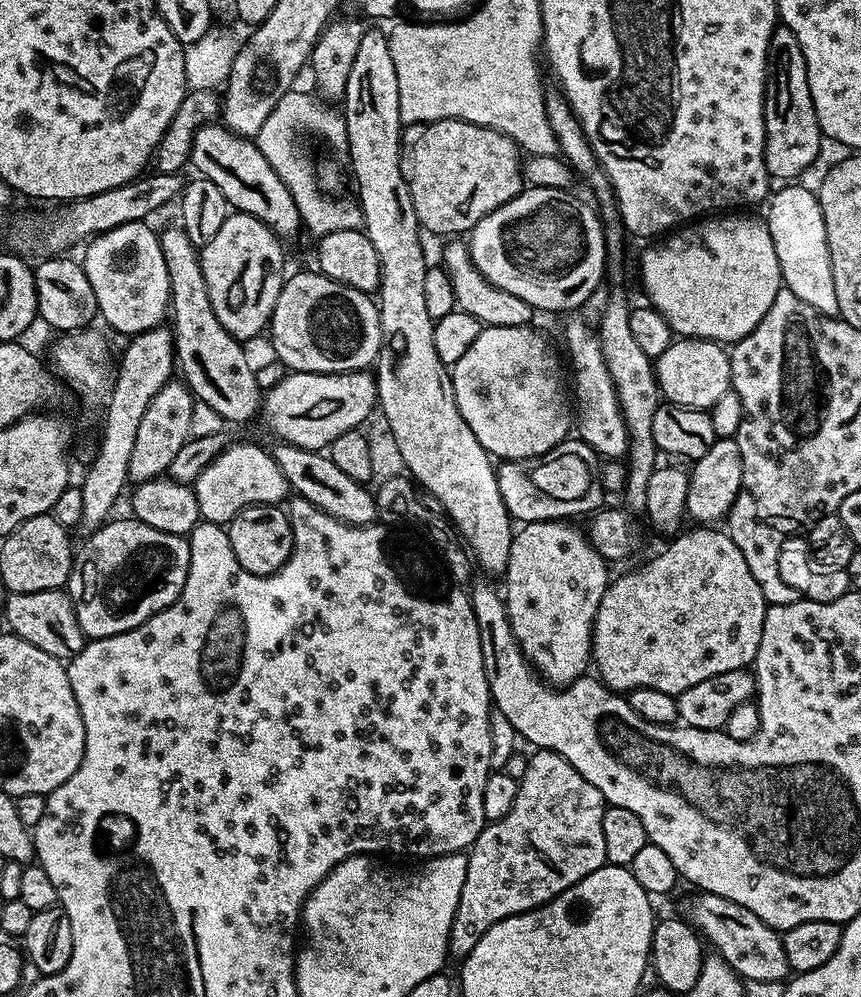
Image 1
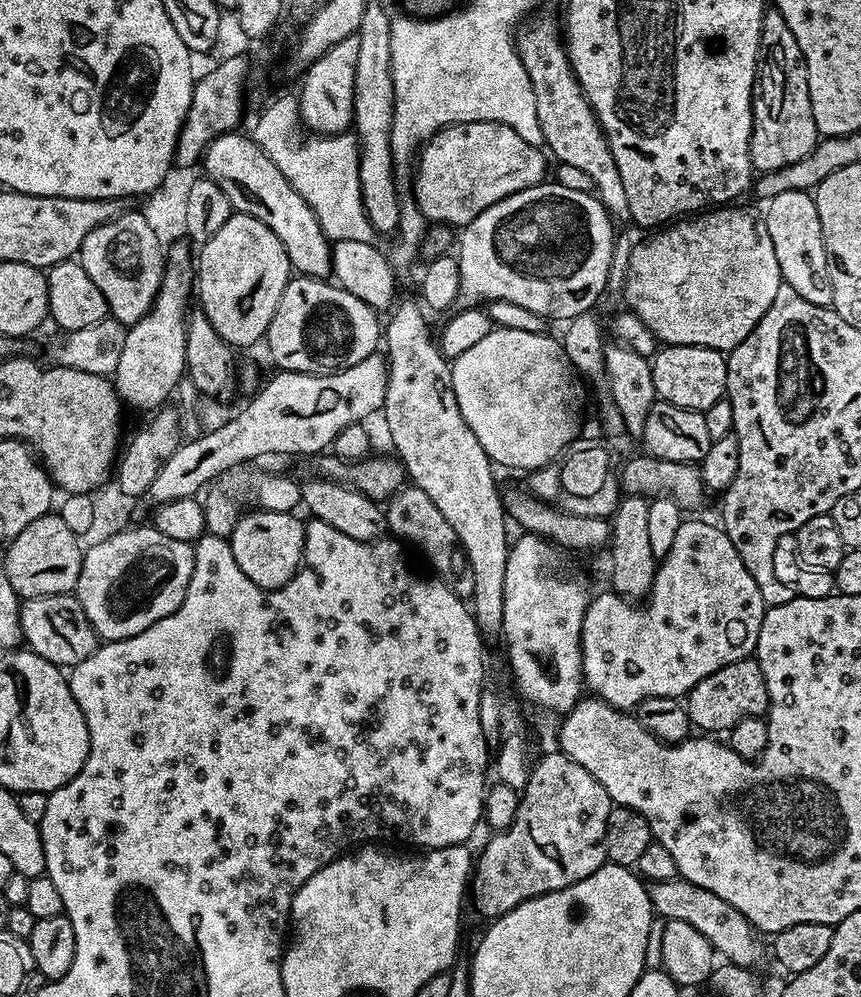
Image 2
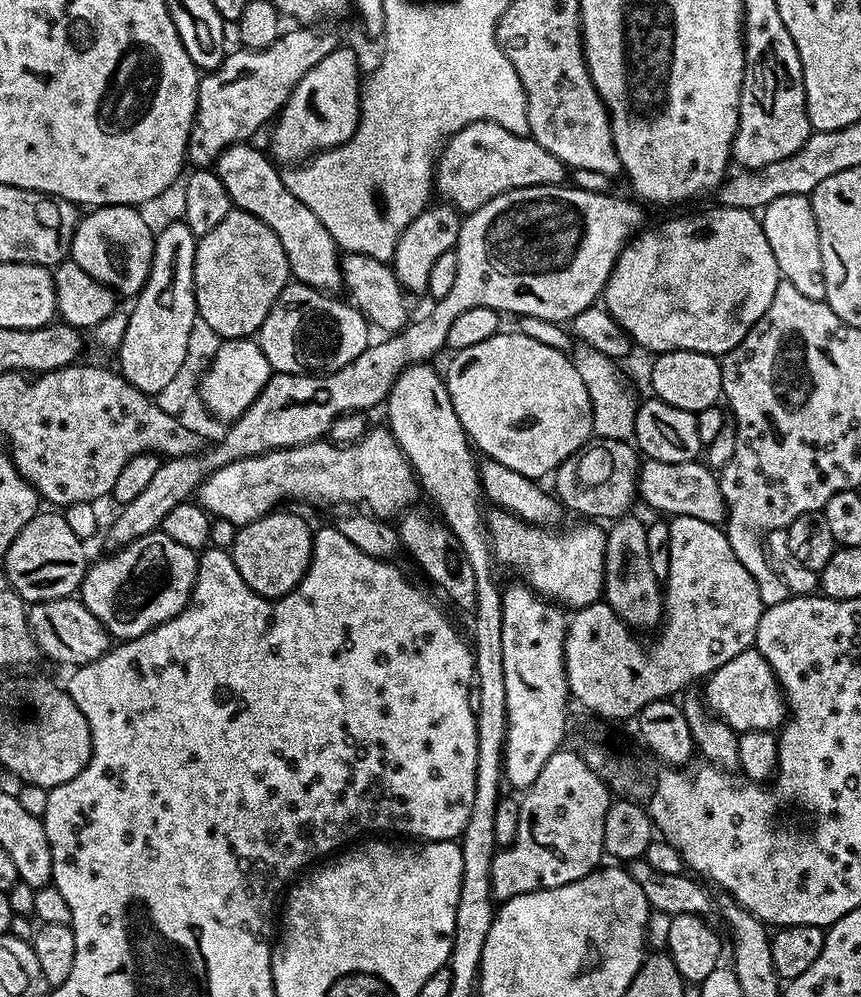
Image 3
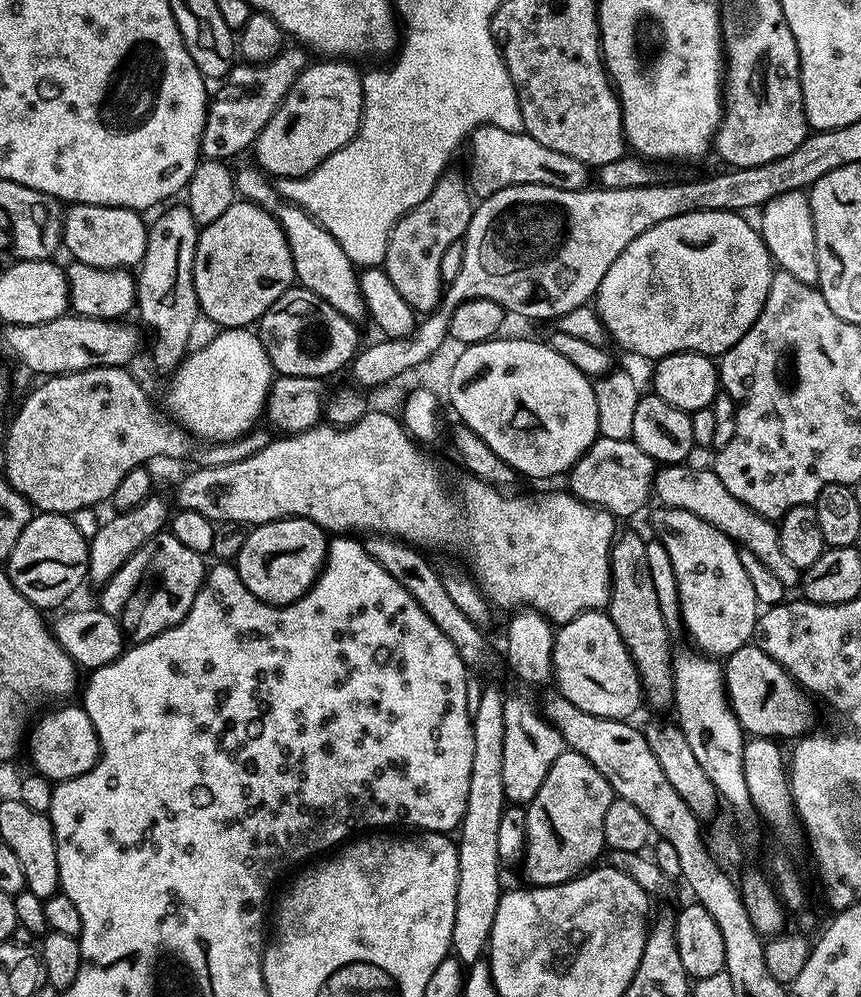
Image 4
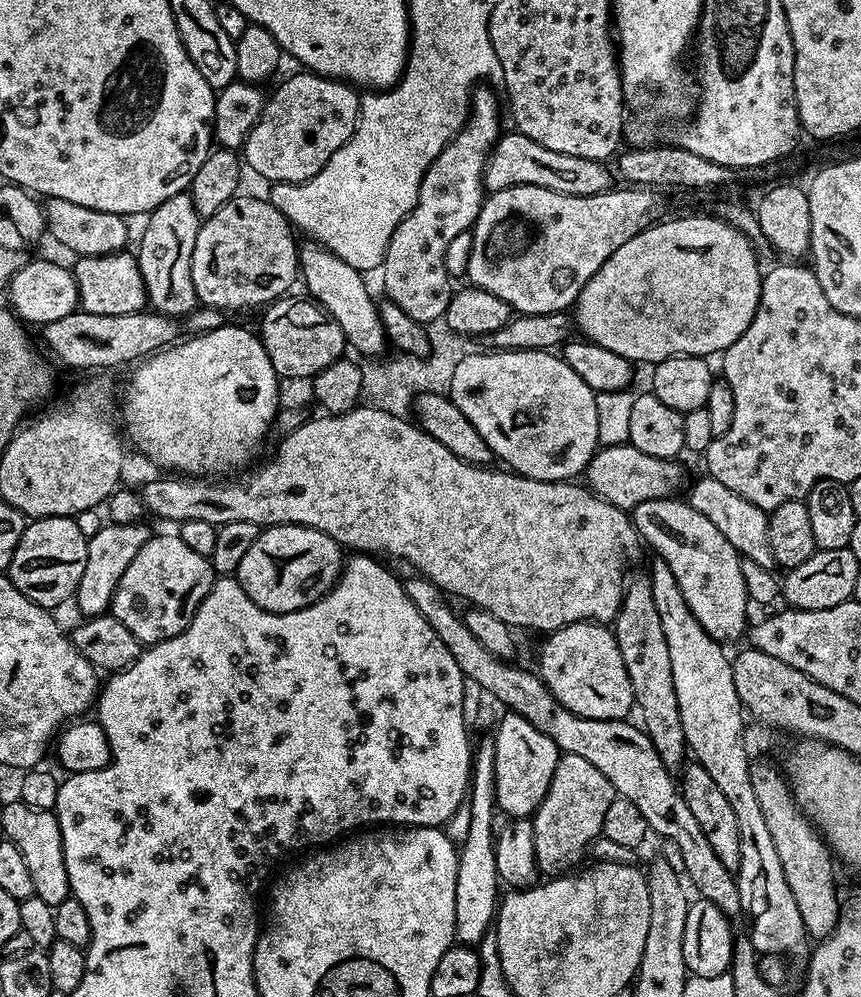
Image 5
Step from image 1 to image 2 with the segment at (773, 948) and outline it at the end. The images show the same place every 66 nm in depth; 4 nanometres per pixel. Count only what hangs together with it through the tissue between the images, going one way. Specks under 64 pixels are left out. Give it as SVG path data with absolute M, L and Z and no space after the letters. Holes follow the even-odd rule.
M677 878L666 882L651 881L647 885L648 897L652 903L653 913L664 920L677 920L694 926L710 942L713 952L719 954L727 963L737 964L743 968L759 969L759 964L766 956L766 944L761 933L730 902L722 902L718 894L710 890L702 890L702 886L694 886L694 882Z

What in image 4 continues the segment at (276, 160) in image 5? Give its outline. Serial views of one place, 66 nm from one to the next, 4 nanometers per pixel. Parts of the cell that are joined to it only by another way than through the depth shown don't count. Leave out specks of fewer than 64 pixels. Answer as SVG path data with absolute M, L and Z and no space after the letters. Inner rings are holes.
M344 58L309 63L290 86L254 145L255 163L269 177L309 176L330 154L356 137L364 113L364 82L361 69L352 64Z

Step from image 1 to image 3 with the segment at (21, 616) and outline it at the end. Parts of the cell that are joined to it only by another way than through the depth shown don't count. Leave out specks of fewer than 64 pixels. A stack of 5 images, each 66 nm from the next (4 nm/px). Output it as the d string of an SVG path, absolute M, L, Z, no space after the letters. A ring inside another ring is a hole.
M67 596L61 600L43 600L28 608L28 625L36 639L36 647L56 664L93 664L113 647L113 637L109 636L106 626L90 614L83 600Z

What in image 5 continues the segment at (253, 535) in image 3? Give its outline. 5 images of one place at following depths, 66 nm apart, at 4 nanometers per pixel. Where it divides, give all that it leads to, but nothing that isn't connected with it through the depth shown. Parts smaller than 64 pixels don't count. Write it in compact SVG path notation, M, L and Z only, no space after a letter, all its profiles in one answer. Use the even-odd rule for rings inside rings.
M274 524L258 532L257 540L243 555L234 579L240 583L242 590L246 590L246 594L255 604L262 606L262 610L293 612L318 602L336 585L345 559L345 553L340 545L334 542L334 538L322 534L322 530L314 530L297 524Z

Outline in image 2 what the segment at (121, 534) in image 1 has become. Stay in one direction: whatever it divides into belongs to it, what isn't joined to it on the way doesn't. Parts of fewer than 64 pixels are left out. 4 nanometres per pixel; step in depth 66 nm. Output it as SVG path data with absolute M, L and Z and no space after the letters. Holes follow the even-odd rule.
M129 526L85 551L74 595L86 618L94 626L97 637L104 642L125 640L134 634L142 634L142 630L154 626L154 622L174 614L174 610L182 606L182 598L186 598L186 586L190 586L190 578L194 574L195 553L192 544L178 542L178 538L166 538L166 534L162 534L155 526Z

